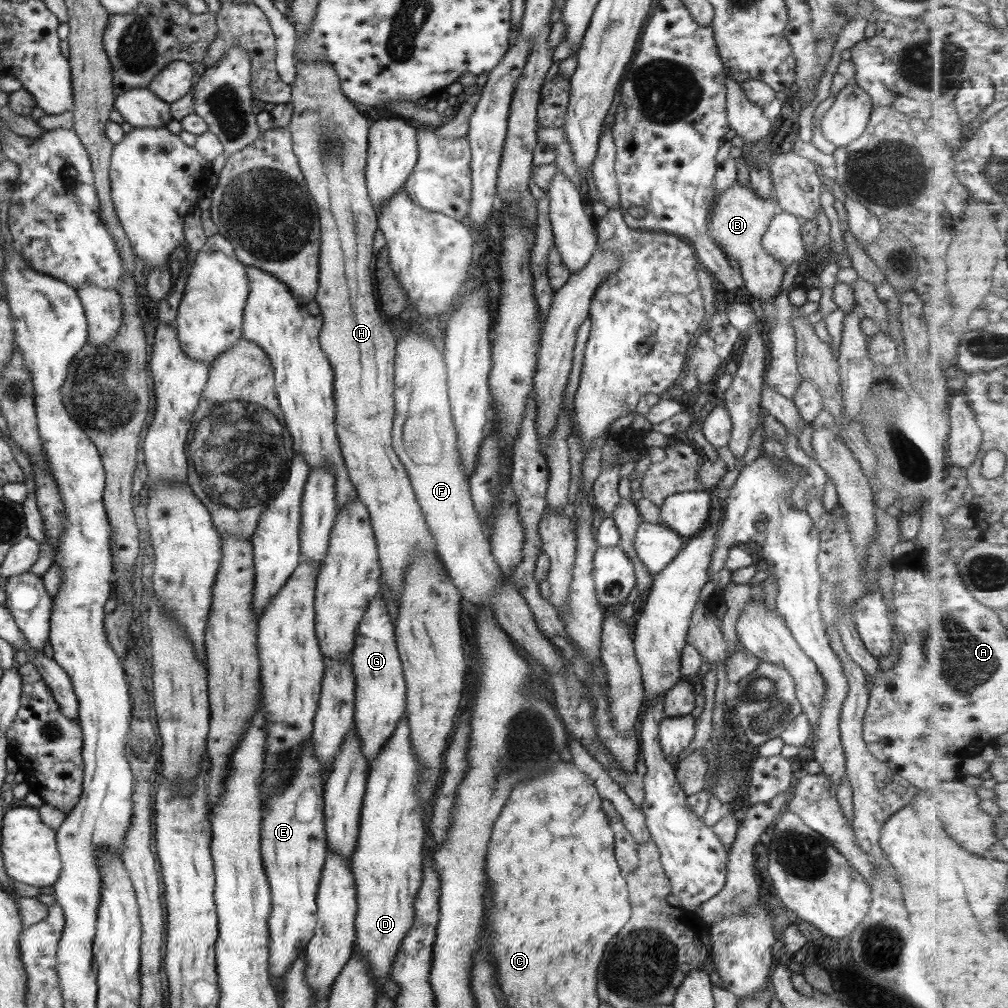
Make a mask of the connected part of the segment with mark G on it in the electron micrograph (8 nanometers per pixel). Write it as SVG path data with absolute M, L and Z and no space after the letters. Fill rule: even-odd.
M379 593L368 605L360 621L355 647L351 654L351 667L355 682L355 733L362 743L362 755L366 757L368 766L378 757L384 744L390 741L397 724L405 716L406 685L394 628L386 610L386 602Z

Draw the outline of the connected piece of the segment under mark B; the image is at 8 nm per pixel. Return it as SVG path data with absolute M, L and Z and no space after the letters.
M736 181L716 198L707 230L715 240L716 246L720 247L727 257L732 256L740 265L740 275L745 281L744 287L752 297L761 302L758 313L762 314L762 322L769 324L770 330L776 316L774 302L781 292L783 276L787 268L770 257L768 251L762 246L762 237L766 234L772 219L782 211L783 208L778 204L774 193L769 199L765 199L758 196L752 186L742 185Z

